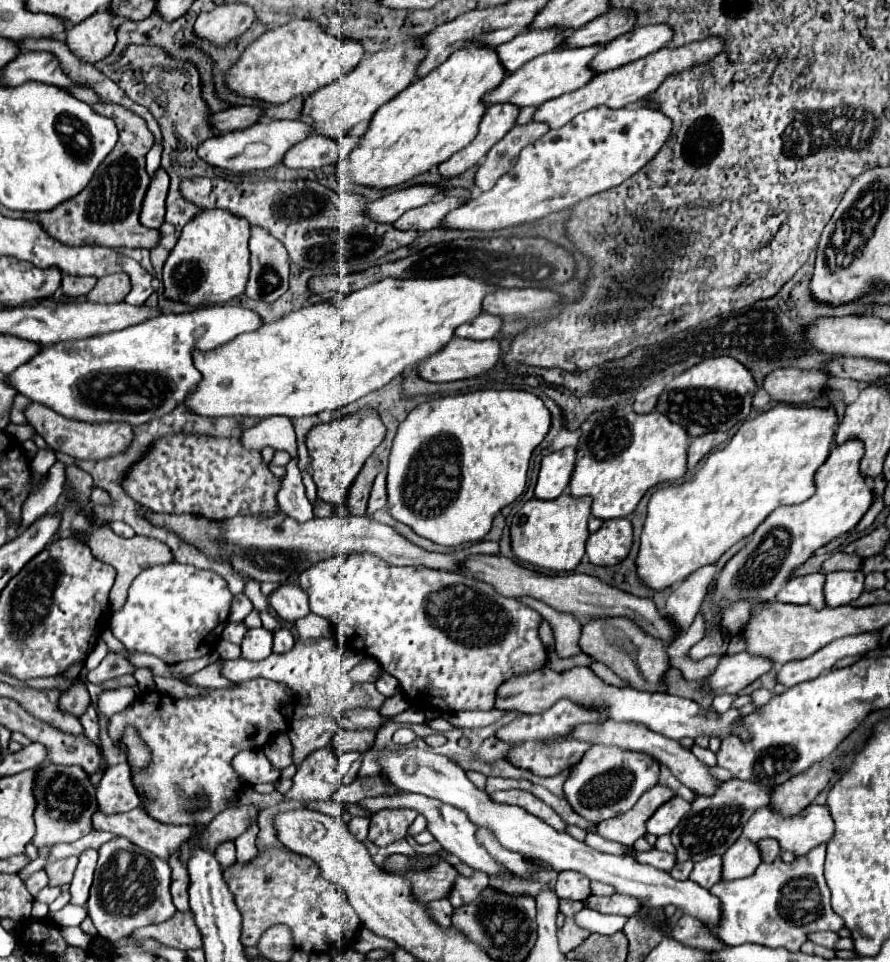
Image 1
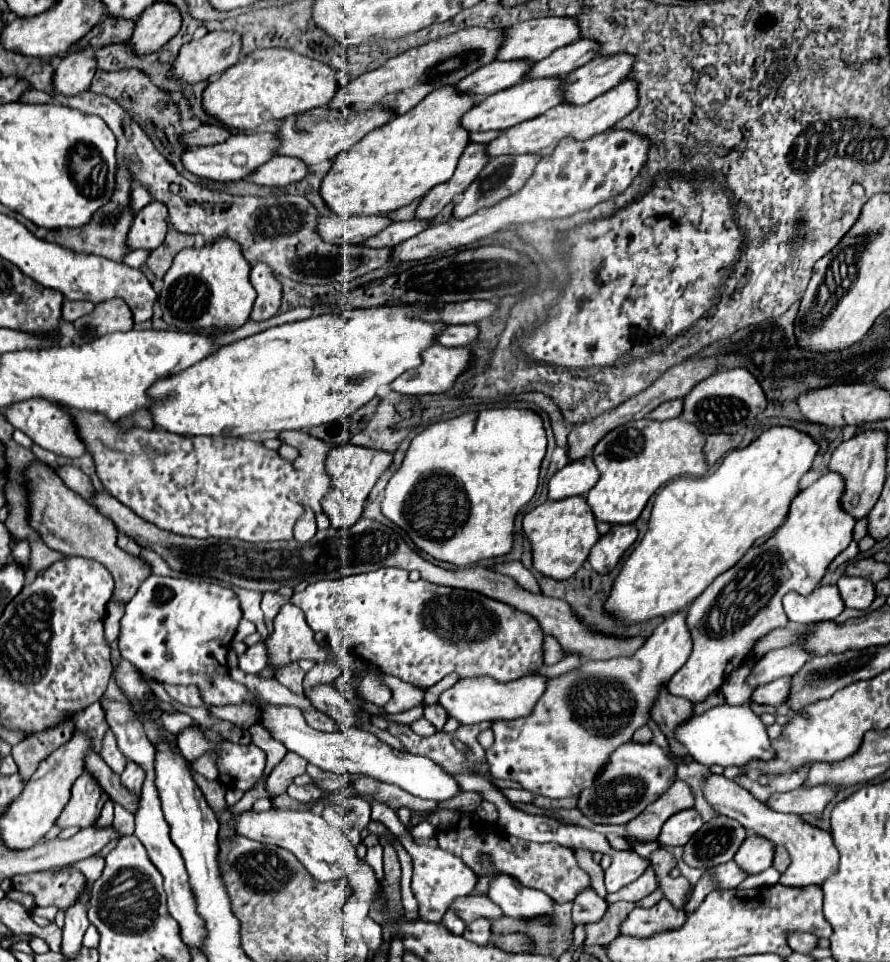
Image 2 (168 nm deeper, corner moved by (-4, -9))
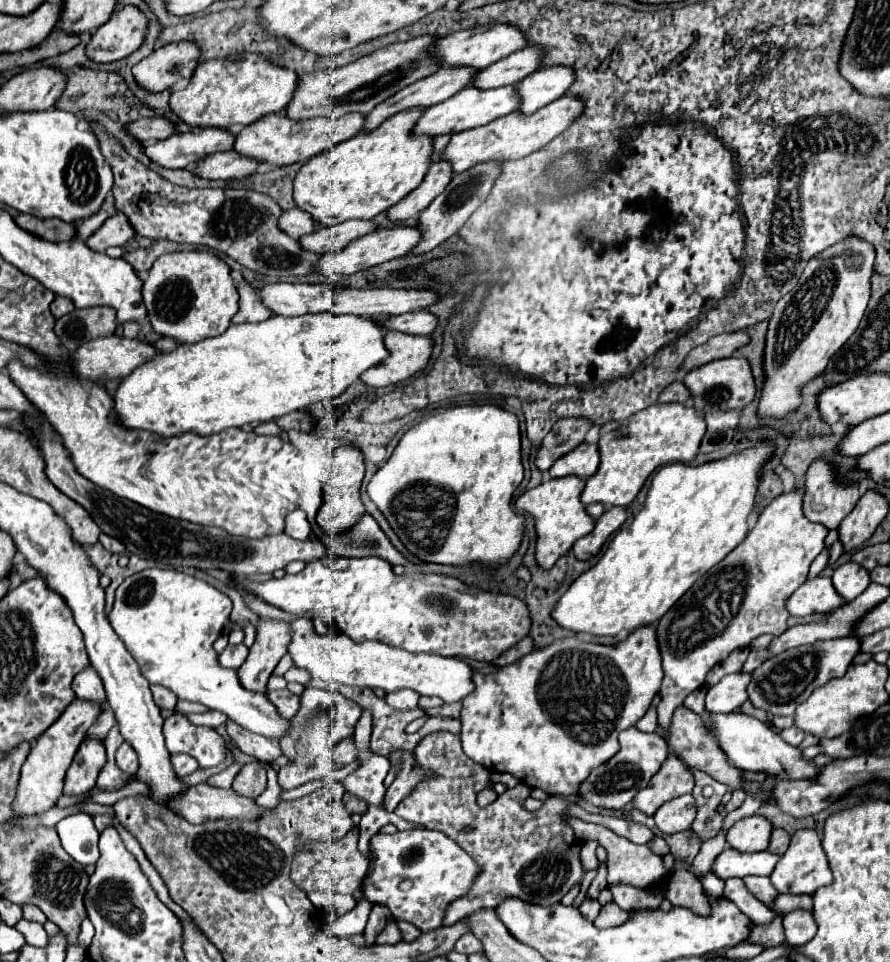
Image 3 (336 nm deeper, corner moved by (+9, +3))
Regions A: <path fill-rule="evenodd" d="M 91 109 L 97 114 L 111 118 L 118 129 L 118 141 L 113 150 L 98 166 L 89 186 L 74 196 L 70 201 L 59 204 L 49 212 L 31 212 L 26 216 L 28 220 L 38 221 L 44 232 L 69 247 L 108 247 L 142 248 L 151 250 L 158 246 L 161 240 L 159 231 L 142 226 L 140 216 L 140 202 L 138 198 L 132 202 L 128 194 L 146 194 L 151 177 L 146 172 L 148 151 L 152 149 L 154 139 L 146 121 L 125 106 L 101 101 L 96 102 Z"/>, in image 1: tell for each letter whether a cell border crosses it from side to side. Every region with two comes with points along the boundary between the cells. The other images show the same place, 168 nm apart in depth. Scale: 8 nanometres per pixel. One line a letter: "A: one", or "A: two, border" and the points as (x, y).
A: one

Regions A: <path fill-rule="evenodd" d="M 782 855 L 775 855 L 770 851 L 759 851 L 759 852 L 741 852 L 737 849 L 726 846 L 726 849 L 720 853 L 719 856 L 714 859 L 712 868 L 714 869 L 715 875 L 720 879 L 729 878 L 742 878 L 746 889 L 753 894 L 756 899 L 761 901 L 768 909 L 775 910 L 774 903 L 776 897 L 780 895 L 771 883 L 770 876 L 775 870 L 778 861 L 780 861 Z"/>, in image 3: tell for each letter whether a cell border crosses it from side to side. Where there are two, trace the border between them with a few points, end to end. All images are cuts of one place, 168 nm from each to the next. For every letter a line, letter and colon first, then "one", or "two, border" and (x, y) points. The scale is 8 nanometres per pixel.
A: two, border (769, 877), (749, 874), (742, 878)

